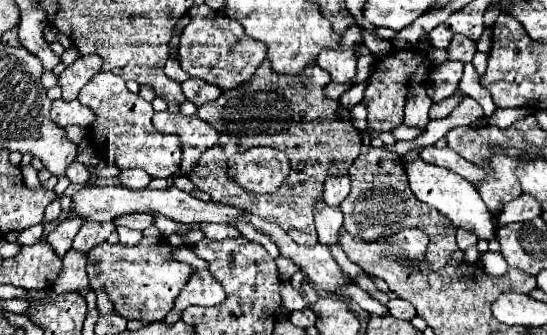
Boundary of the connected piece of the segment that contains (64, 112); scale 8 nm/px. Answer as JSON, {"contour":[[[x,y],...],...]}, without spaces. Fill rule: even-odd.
{"contour":[[[57,99],[53,101],[53,107],[51,107],[51,121],[57,123],[59,127],[77,125],[77,127],[89,129],[95,121],[95,113],[89,107],[81,105],[79,101]]]}

